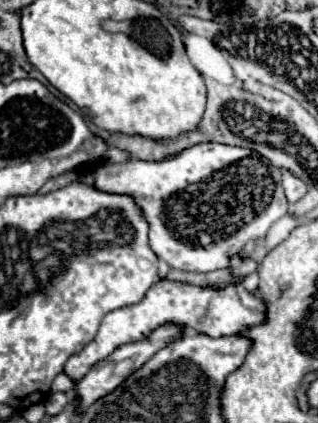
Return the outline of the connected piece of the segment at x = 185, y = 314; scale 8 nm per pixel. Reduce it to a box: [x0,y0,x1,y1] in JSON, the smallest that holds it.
[65,279,267,381]

